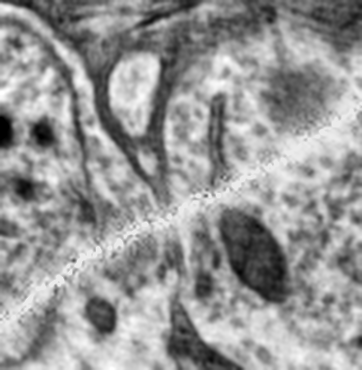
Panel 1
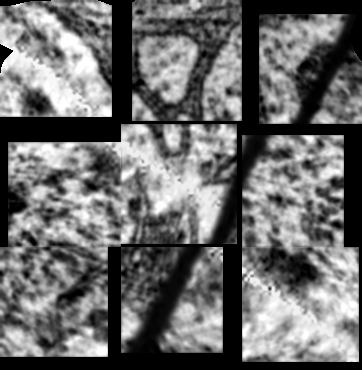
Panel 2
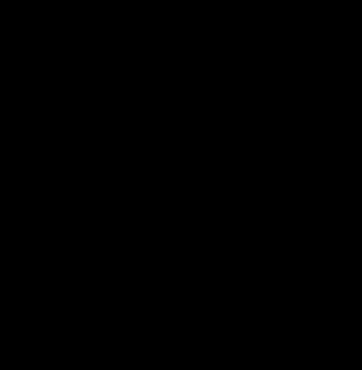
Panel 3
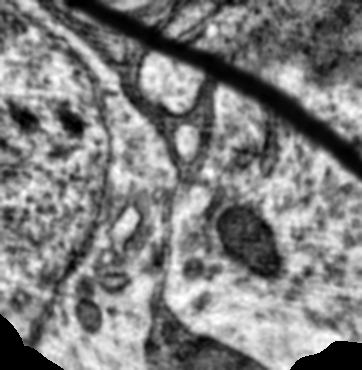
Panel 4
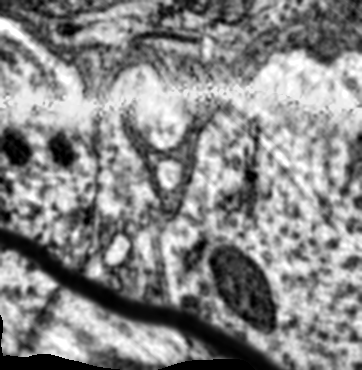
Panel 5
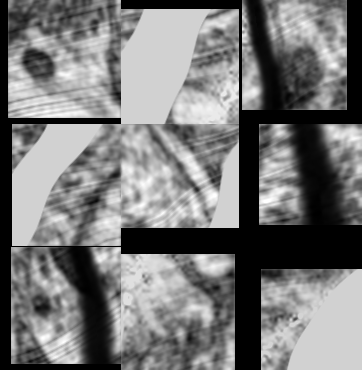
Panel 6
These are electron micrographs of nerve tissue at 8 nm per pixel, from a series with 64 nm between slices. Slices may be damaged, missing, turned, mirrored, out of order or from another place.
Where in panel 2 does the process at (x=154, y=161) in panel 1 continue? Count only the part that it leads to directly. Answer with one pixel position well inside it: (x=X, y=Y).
(x=172, y=130)

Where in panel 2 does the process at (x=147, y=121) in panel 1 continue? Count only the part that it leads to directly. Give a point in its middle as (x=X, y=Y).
(x=167, y=62)

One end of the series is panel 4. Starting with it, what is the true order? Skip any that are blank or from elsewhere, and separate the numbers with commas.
4, 5, 1, 6, 2

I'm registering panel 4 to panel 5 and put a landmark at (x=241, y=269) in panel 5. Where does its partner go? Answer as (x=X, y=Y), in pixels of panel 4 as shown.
(x=249, y=226)

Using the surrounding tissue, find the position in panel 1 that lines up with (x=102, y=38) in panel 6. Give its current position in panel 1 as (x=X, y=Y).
(x=169, y=286)

